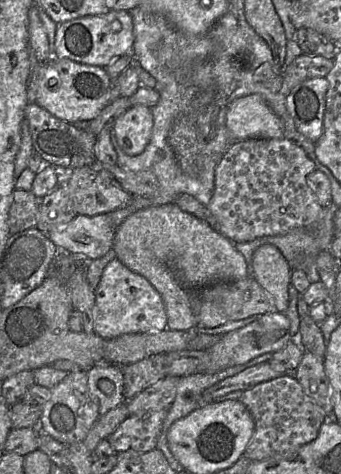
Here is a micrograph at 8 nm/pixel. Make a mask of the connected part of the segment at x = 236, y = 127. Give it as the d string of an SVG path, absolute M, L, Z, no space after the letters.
M257 94L235 99L229 104L226 127L232 143L247 139L284 138L282 120L264 98Z

